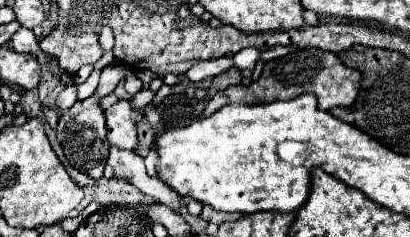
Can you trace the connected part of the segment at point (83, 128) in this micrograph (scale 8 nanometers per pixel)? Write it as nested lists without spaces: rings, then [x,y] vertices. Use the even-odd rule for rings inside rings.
[[[107,66],[103,68],[101,74],[101,82],[95,90],[93,96],[85,98],[85,100],[77,100],[69,110],[65,110],[59,116],[57,122],[57,140],[63,146],[63,152],[67,156],[67,160],[79,168],[81,172],[87,172],[93,178],[101,178],[103,176],[103,168],[105,168],[105,160],[109,154],[109,142],[107,142],[107,126],[105,126],[105,112],[101,108],[101,98],[111,94],[117,86],[119,80],[123,80],[127,74],[125,66]]]

